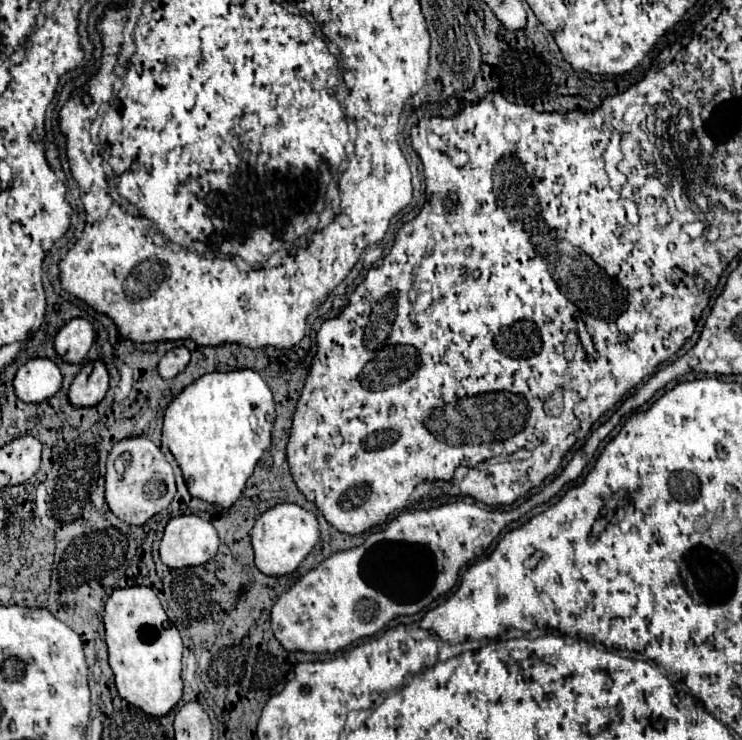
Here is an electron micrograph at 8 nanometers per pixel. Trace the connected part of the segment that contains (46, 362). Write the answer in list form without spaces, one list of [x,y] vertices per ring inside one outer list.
[[[33,358],[17,370],[13,388],[19,400],[37,404],[61,388],[61,372],[49,358]]]

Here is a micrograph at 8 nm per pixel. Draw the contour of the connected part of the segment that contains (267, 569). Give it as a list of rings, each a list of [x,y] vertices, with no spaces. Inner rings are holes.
[[[277,504],[255,522],[251,542],[255,550],[255,564],[263,574],[267,576],[291,574],[319,542],[317,516],[297,504]]]

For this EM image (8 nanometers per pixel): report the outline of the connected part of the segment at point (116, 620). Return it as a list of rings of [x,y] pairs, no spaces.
[[[145,586],[117,588],[105,604],[103,623],[107,632],[105,640],[109,646],[109,664],[121,698],[151,716],[169,714],[183,696],[183,642],[179,630],[167,618],[157,594]]]

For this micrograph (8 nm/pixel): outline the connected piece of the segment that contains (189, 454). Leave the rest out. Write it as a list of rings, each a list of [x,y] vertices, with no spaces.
[[[255,370],[211,372],[187,386],[165,410],[161,442],[179,464],[191,496],[229,508],[271,444],[275,402]]]

